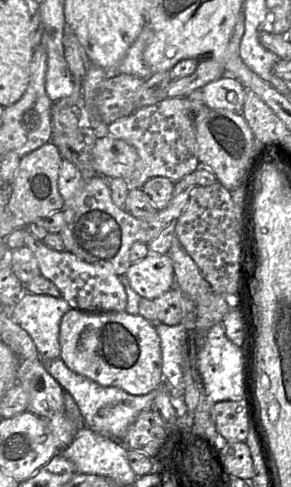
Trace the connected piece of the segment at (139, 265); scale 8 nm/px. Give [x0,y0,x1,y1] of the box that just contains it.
[126,254,175,300]

